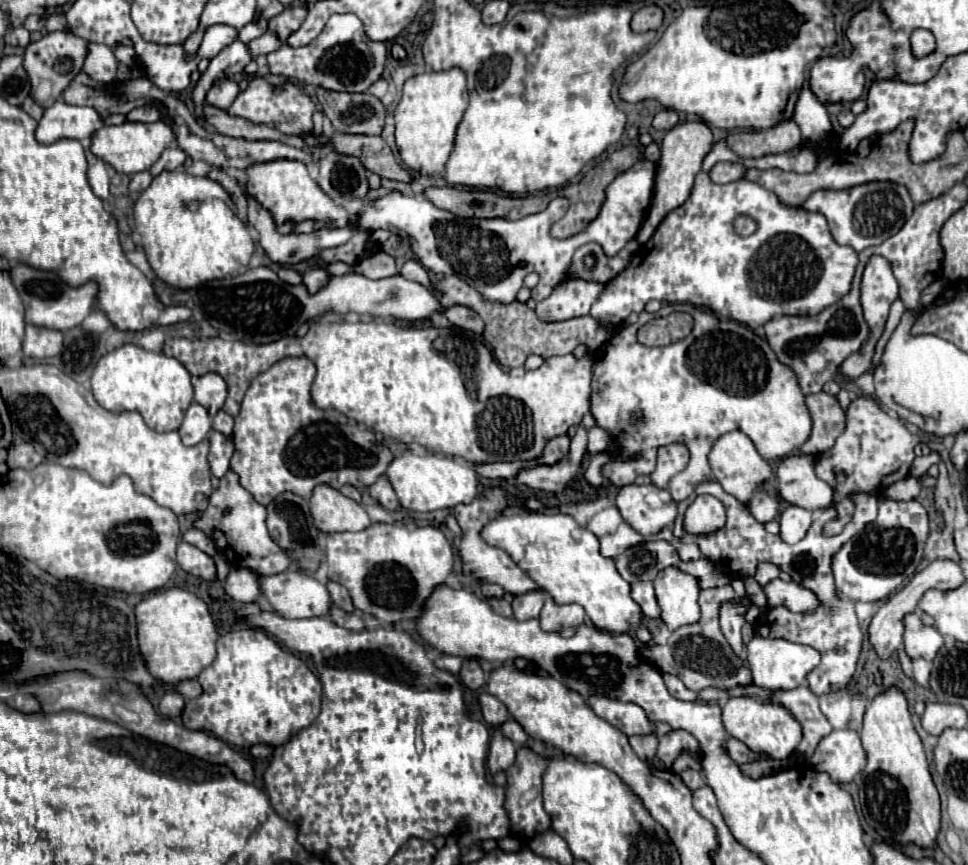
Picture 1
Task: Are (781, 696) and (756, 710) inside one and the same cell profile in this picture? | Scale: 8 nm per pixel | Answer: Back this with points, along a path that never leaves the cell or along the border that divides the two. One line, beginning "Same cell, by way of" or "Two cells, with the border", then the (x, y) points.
Two cells, with the border (772, 699), (773, 702), (781, 703), (786, 709), (789, 709), (802, 726), (803, 737), (794, 754)

